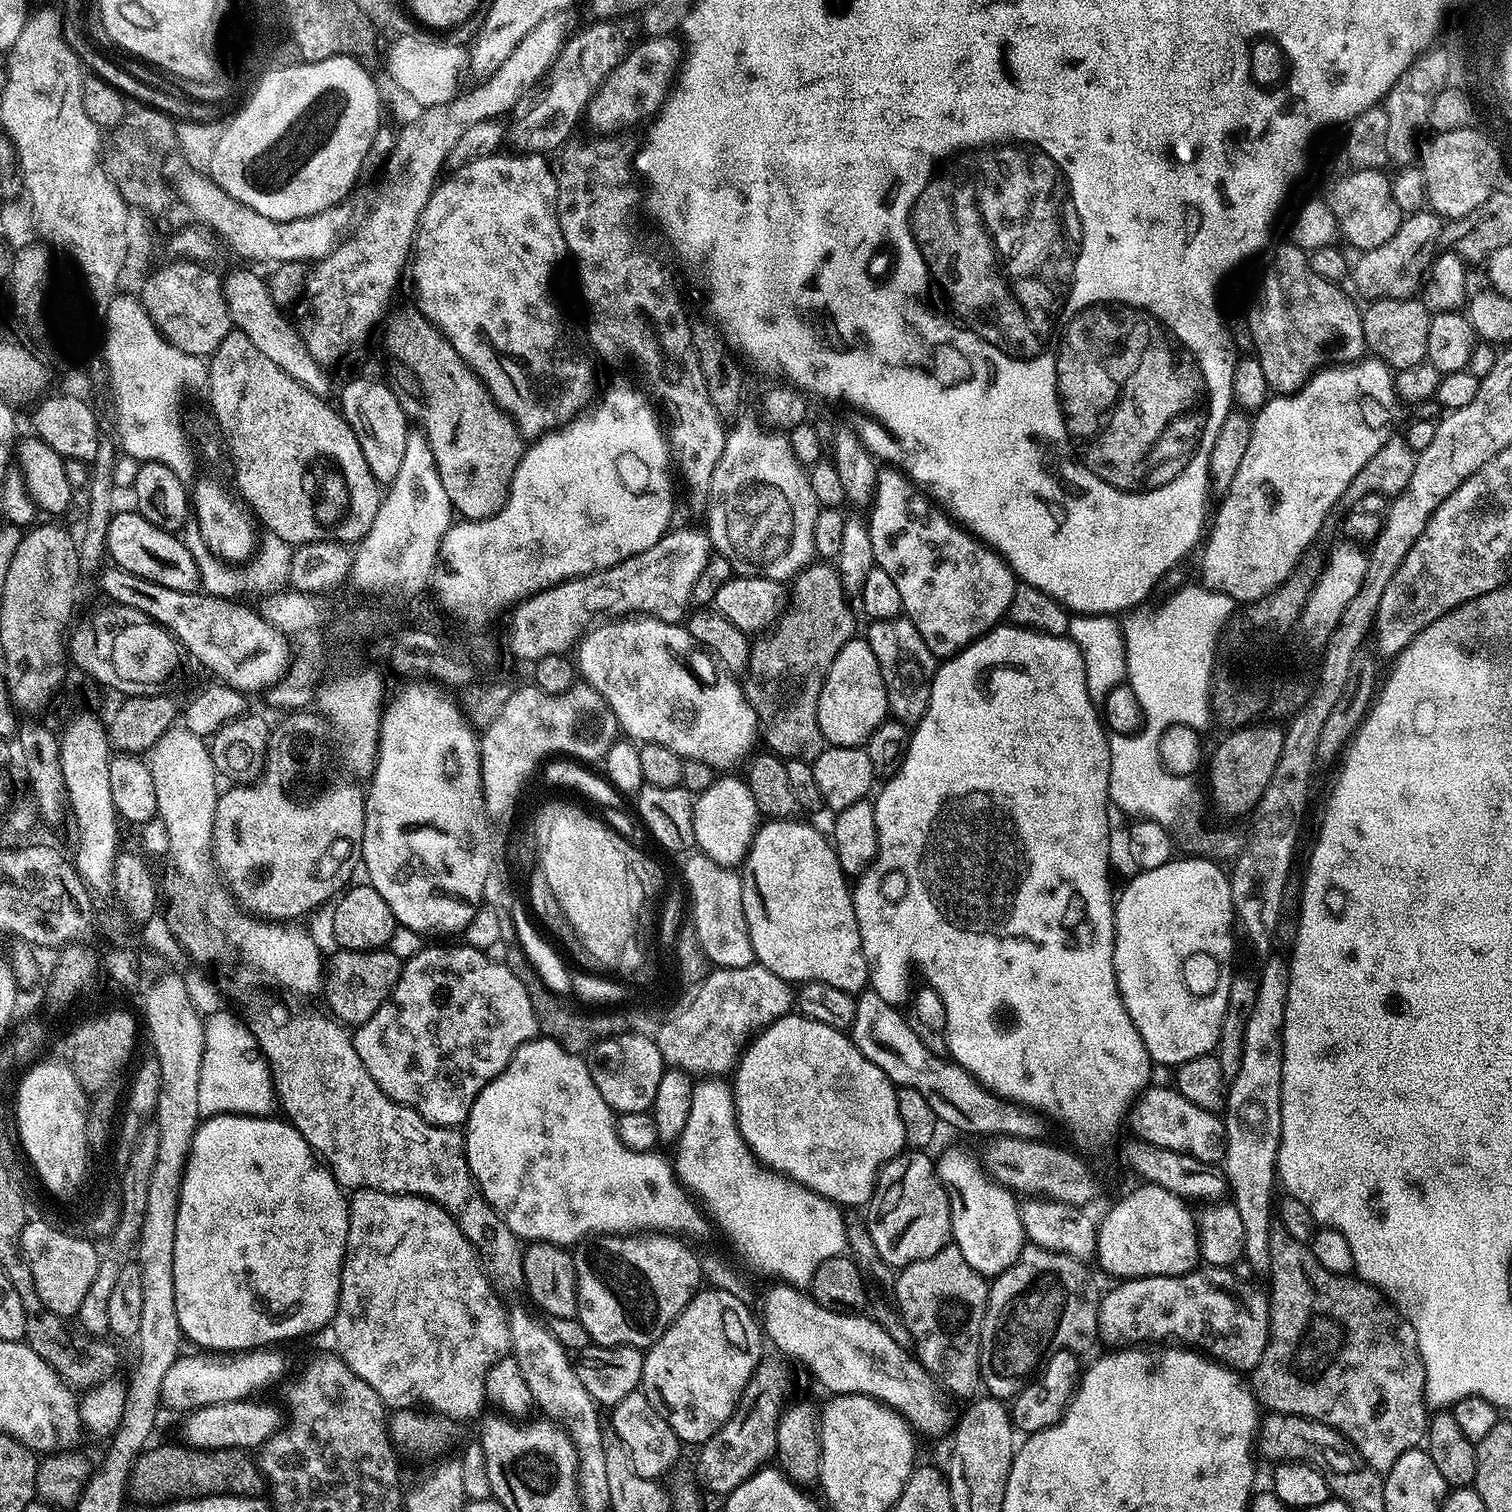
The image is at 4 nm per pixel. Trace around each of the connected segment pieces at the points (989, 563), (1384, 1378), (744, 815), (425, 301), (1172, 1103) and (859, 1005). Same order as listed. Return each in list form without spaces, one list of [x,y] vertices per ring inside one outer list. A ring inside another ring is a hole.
[[[881,467],[877,471],[876,484],[871,492],[870,499],[872,513],[866,516],[870,546],[874,550],[874,564],[875,567],[886,570],[886,574],[890,576],[891,581],[894,582],[894,586],[898,588],[898,594],[902,597],[903,615],[912,623],[914,630],[918,630],[922,642],[926,642],[926,646],[932,651],[932,655],[937,658],[951,658],[957,652],[961,652],[963,648],[967,648],[969,644],[973,644],[975,640],[980,639],[981,636],[985,636],[987,632],[992,631],[993,628],[997,627],[1007,617],[1008,607],[1014,598],[1014,590],[1018,581],[1016,575],[1012,573],[1012,569],[1009,568],[999,552],[989,548],[983,540],[976,539],[967,528],[957,524],[943,508],[933,503],[913,481],[909,480],[903,471],[897,470],[895,467],[893,468]]]
[[[1282,1230],[1273,1231],[1270,1258],[1272,1259],[1270,1269],[1272,1288],[1270,1287],[1270,1309],[1268,1313],[1270,1335],[1268,1345],[1258,1362],[1258,1366],[1253,1368],[1250,1373],[1250,1387],[1257,1401],[1269,1413],[1282,1416],[1304,1416],[1308,1420],[1317,1420],[1334,1430],[1338,1430],[1358,1449],[1362,1458],[1366,1458],[1366,1462],[1375,1472],[1387,1474],[1390,1466],[1394,1466],[1394,1462],[1398,1462],[1398,1458],[1402,1458],[1402,1454],[1406,1454],[1406,1450],[1421,1447],[1428,1434],[1430,1405],[1425,1395],[1427,1371],[1424,1368],[1414,1326],[1400,1315],[1399,1311],[1389,1303],[1379,1288],[1372,1287],[1366,1281],[1352,1274],[1347,1276],[1330,1274],[1330,1270],[1326,1270],[1326,1266],[1321,1266],[1318,1258],[1314,1258],[1311,1247],[1307,1243],[1290,1238]]]
[[[724,774],[710,786],[710,790],[699,793],[693,799],[694,838],[696,848],[703,855],[709,856],[723,868],[735,869],[743,865],[748,855],[748,847],[756,836],[758,813],[754,794],[750,794],[747,784],[736,774]]]
[[[495,154],[480,157],[470,161],[462,167],[449,171],[437,183],[436,189],[430,194],[426,206],[420,215],[420,226],[416,229],[414,251],[410,257],[410,273],[416,283],[418,307],[428,320],[439,328],[440,332],[452,343],[454,350],[476,372],[478,379],[487,386],[492,399],[502,411],[512,417],[525,438],[539,438],[545,432],[551,432],[562,424],[568,423],[573,416],[577,416],[590,404],[588,398],[592,394],[592,368],[576,353],[574,345],[568,341],[564,333],[564,320],[560,317],[560,308],[552,301],[552,279],[556,276],[556,267],[566,260],[568,247],[562,238],[562,230],[556,213],[556,177],[553,169],[543,155],[523,154],[524,156],[502,156]]]
[[[1147,1087],[1136,1097],[1131,1109],[1131,1135],[1137,1140],[1145,1140],[1154,1146],[1162,1146],[1166,1150],[1184,1152],[1201,1160],[1203,1164],[1215,1165],[1224,1159],[1224,1122],[1216,1112],[1208,1112],[1204,1108],[1194,1106],[1175,1087]]]
[[[865,990],[856,996],[856,1013],[850,1029],[858,1050],[862,1050],[874,1066],[881,1068],[893,1084],[919,1092],[933,1108],[937,1121],[944,1123],[945,1120],[960,1132],[1039,1142],[1047,1137],[1044,1135],[1048,1132],[1049,1121],[1037,1109],[1025,1108],[1014,1100],[1003,1100],[955,1060],[931,1053],[911,1029],[909,1017],[904,1017],[900,1011],[899,1007],[882,1002],[876,992]]]

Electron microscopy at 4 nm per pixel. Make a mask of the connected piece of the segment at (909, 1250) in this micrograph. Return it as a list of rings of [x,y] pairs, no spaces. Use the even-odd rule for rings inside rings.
[[[905,1150],[885,1164],[876,1177],[876,1191],[866,1205],[866,1227],[876,1254],[896,1270],[934,1258],[952,1240],[950,1202],[933,1157],[928,1155],[924,1150]]]

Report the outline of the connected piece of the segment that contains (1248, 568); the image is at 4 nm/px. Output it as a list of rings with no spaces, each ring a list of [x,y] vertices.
[[[1361,358],[1351,362],[1336,362],[1333,368],[1327,368],[1327,366],[1321,367],[1319,370],[1313,372],[1308,377],[1308,380],[1305,381],[1303,387],[1297,389],[1296,392],[1276,394],[1269,398],[1255,413],[1252,422],[1252,433],[1250,434],[1250,447],[1246,449],[1246,455],[1243,456],[1242,463],[1238,465],[1238,472],[1234,474],[1234,480],[1230,482],[1228,491],[1223,493],[1221,500],[1224,501],[1221,502],[1220,509],[1217,512],[1215,509],[1208,535],[1203,545],[1203,548],[1205,548],[1200,566],[1202,570],[1202,578],[1200,580],[1203,587],[1212,591],[1234,592],[1237,601],[1253,601],[1255,593],[1255,554],[1276,552],[1278,544],[1282,544],[1282,546],[1286,546],[1286,544],[1290,544],[1290,546],[1307,546],[1311,549],[1315,545],[1316,535],[1324,528],[1324,519],[1327,518],[1328,511],[1340,499],[1342,501],[1345,499],[1350,482],[1354,482],[1358,470],[1362,470],[1362,466],[1366,466],[1366,462],[1370,462],[1370,458],[1374,458],[1374,454],[1378,454],[1378,450],[1387,440],[1397,435],[1398,428],[1396,428],[1396,423],[1400,420],[1400,406],[1402,406],[1402,399],[1396,393],[1396,378],[1393,369],[1389,368],[1384,361],[1375,358]]]

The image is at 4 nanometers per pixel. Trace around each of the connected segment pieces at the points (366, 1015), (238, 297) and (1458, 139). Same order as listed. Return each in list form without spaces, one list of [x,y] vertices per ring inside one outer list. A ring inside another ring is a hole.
[[[387,948],[358,952],[338,950],[325,967],[322,993],[326,996],[329,1013],[343,1025],[357,1028],[365,1024],[391,996],[400,980],[403,961]]]
[[[232,272],[223,277],[224,297],[230,310],[235,331],[246,334],[278,370],[286,370],[294,382],[298,382],[310,394],[328,398],[332,392],[332,384],[328,381],[325,369],[313,358],[306,346],[301,329],[296,328],[284,317],[285,309],[275,304],[271,296],[269,281],[256,272]]]
[[[1474,126],[1436,132],[1432,137],[1433,140],[1425,144],[1423,141],[1418,152],[1418,167],[1424,175],[1428,195],[1427,207],[1441,218],[1459,218],[1470,214],[1482,206],[1482,202],[1486,202],[1497,187],[1501,149],[1495,143],[1492,145]]]

